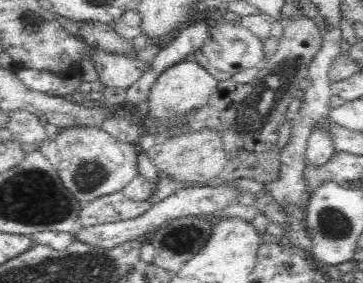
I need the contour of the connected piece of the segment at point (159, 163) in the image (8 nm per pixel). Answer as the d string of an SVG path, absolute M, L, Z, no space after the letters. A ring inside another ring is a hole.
M203 128L197 132L183 132L167 139L164 143L156 143L145 152L158 172L164 172L171 180L179 182L181 187L187 182L214 180L220 176L226 165L221 135L210 128Z

